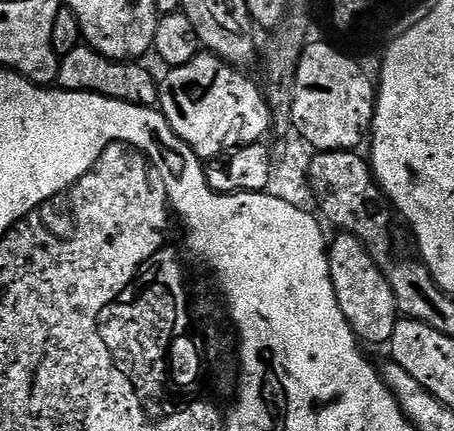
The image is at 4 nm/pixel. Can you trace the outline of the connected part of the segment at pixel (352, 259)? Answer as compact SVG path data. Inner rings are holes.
M339 232L337 236L335 241L333 238L329 242L328 252L332 287L336 291L340 311L344 311L344 319L348 319L359 342L367 346L368 344L385 346L400 319L392 287L386 282L386 276L370 258L370 252L362 246L360 239L344 232Z

